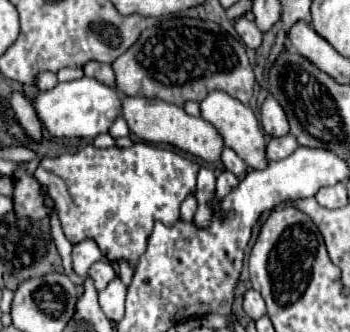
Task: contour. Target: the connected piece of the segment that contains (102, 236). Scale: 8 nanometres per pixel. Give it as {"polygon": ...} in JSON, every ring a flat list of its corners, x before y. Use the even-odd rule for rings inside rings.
{"polygon":[[136,142,130,148,94,148,90,144,76,154,42,158,34,178,44,184,54,198,62,230,72,244,92,238,110,262,126,258,130,264,136,264,140,254,146,250,154,222,162,220,166,226,172,226,178,220,180,204,186,200,186,196,196,192,198,170,200,166,194,160,188,160,166,148,156,148,154,144]]}

